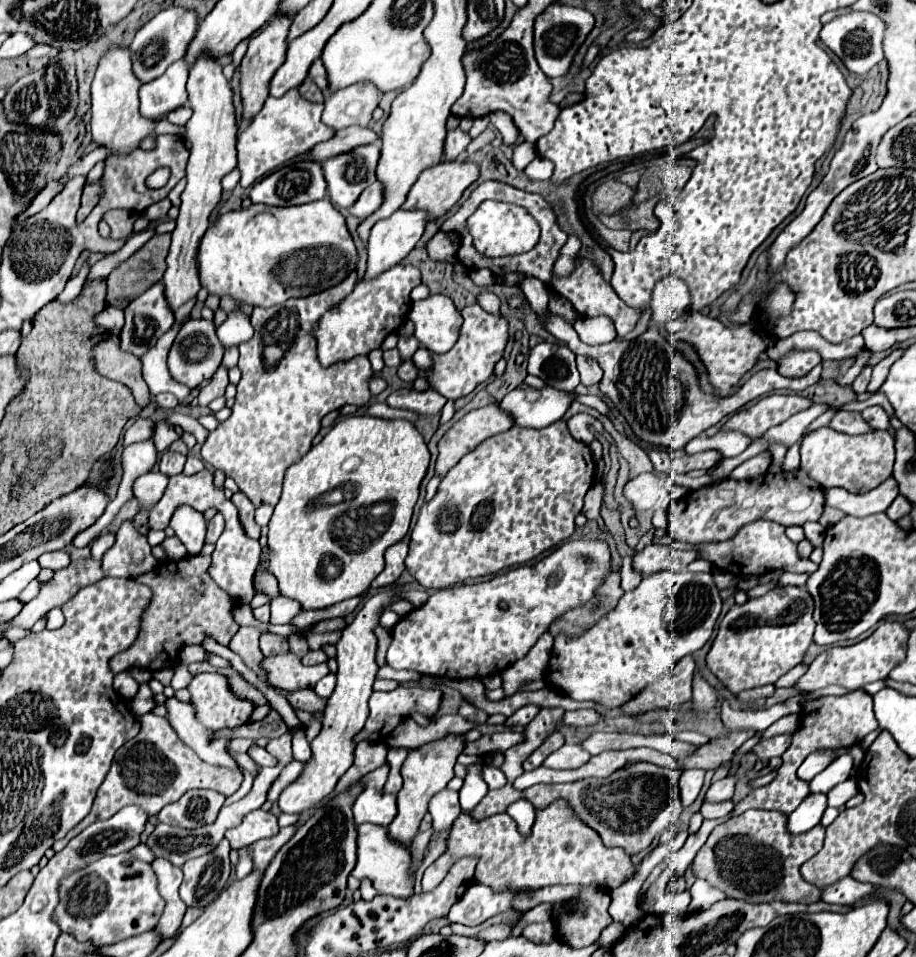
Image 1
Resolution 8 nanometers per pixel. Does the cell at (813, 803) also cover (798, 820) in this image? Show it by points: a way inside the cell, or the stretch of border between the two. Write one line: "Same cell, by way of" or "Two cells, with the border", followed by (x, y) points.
Same cell, by way of (808, 813)

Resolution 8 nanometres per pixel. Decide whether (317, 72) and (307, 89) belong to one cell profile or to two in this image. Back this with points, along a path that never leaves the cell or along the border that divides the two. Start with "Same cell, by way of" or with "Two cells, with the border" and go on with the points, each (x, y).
Two cells, with the border (307, 78), (311, 79), (311, 81), (314, 81), (315, 85), (317, 85), (317, 87), (319, 87), (319, 89), (321, 89), (321, 91), (326, 95)

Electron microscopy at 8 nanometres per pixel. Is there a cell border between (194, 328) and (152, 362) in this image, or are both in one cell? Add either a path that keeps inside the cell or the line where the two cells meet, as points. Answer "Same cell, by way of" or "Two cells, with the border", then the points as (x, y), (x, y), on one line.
Two cells, with the border (179, 327), (179, 332), (168, 354), (168, 370), (175, 381), (192, 388)

